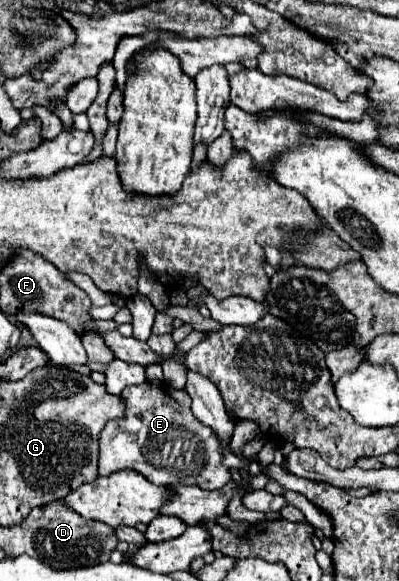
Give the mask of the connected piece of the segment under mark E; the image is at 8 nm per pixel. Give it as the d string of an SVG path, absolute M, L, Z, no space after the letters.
M145 381L141 385L127 387L121 397L127 401L127 413L123 419L109 421L99 439L99 475L107 477L115 471L135 469L155 485L199 485L201 489L221 489L231 481L229 469L221 463L221 449L213 431L199 423L191 413L191 399L185 391L177 391L167 383L153 385Z

